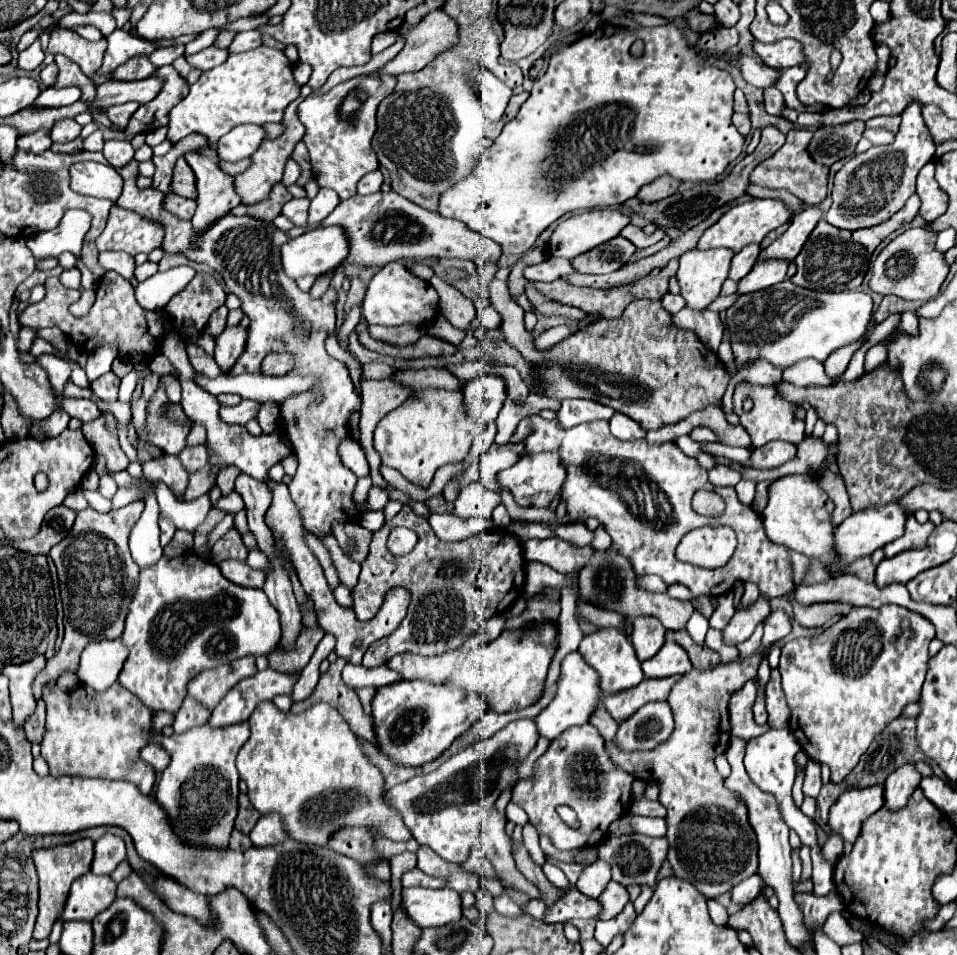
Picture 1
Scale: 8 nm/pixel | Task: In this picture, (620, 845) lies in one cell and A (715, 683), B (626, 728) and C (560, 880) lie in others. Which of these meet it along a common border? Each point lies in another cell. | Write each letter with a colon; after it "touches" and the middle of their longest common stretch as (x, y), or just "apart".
A: touches (668, 847)
B: apart
C: apart

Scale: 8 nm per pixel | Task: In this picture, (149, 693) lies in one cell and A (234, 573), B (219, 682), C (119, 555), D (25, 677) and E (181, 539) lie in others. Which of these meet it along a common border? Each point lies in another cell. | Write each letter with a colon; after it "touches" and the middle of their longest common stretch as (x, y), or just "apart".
A: touches (234, 582)
B: touches (214, 668)
C: touches (130, 602)
D: apart
E: touches (177, 555)

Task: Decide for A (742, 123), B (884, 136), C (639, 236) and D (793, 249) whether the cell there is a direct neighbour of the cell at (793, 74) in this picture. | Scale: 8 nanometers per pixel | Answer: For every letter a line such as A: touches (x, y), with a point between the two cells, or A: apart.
A: apart
B: apart
C: apart
D: apart

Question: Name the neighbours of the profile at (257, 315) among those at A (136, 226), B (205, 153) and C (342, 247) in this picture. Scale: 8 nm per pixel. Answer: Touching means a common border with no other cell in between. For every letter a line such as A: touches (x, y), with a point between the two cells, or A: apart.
A: touches (146, 218)
B: touches (208, 226)
C: touches (282, 264)

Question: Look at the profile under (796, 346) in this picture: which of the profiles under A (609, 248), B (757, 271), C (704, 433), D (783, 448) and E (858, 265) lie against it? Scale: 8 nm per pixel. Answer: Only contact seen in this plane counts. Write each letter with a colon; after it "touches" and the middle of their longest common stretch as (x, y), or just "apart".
A: apart
B: touches (763, 289)
C: apart
D: apart
E: touches (821, 289)

